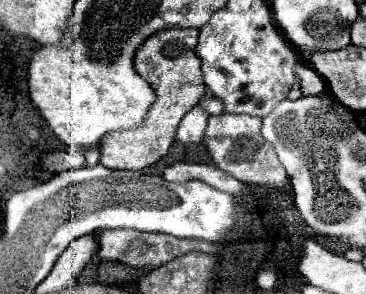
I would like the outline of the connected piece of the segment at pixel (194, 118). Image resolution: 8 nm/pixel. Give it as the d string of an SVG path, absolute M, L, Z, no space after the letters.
M194 106L180 122L178 126L178 134L176 138L182 142L182 144L200 144L202 142L202 136L204 136L204 130L206 130L206 120L208 120L208 114L206 110L202 110L200 106Z

